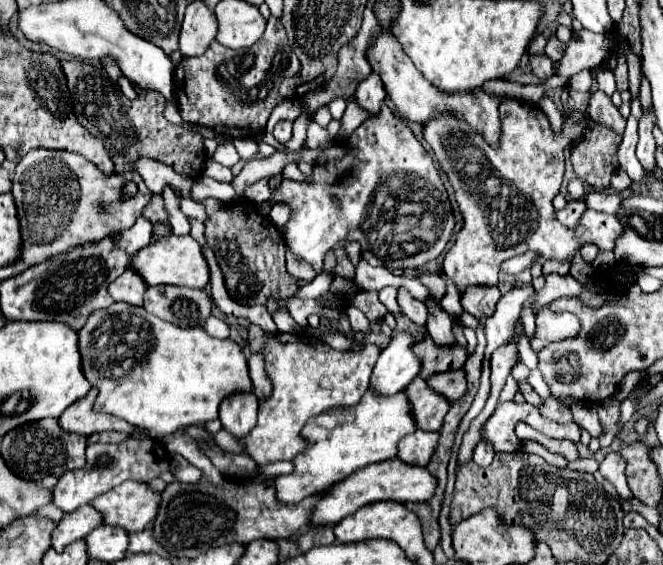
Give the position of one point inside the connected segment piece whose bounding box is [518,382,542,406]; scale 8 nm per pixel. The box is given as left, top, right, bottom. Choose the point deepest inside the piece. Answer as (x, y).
(528, 392)

